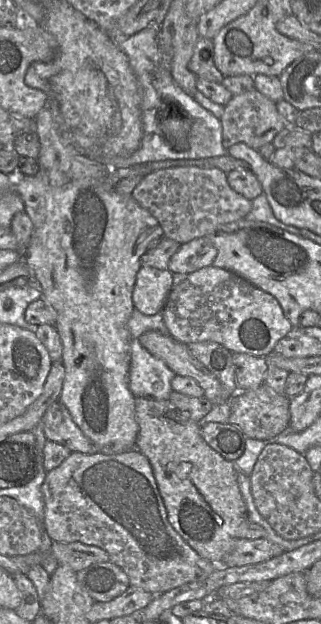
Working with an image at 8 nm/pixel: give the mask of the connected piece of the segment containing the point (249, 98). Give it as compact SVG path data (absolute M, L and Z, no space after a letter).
M256 88L233 96L224 106L220 121L222 124L222 143L226 150L237 143L244 143L259 150L263 145L272 143L277 133L286 126L277 111L276 102L260 93Z

